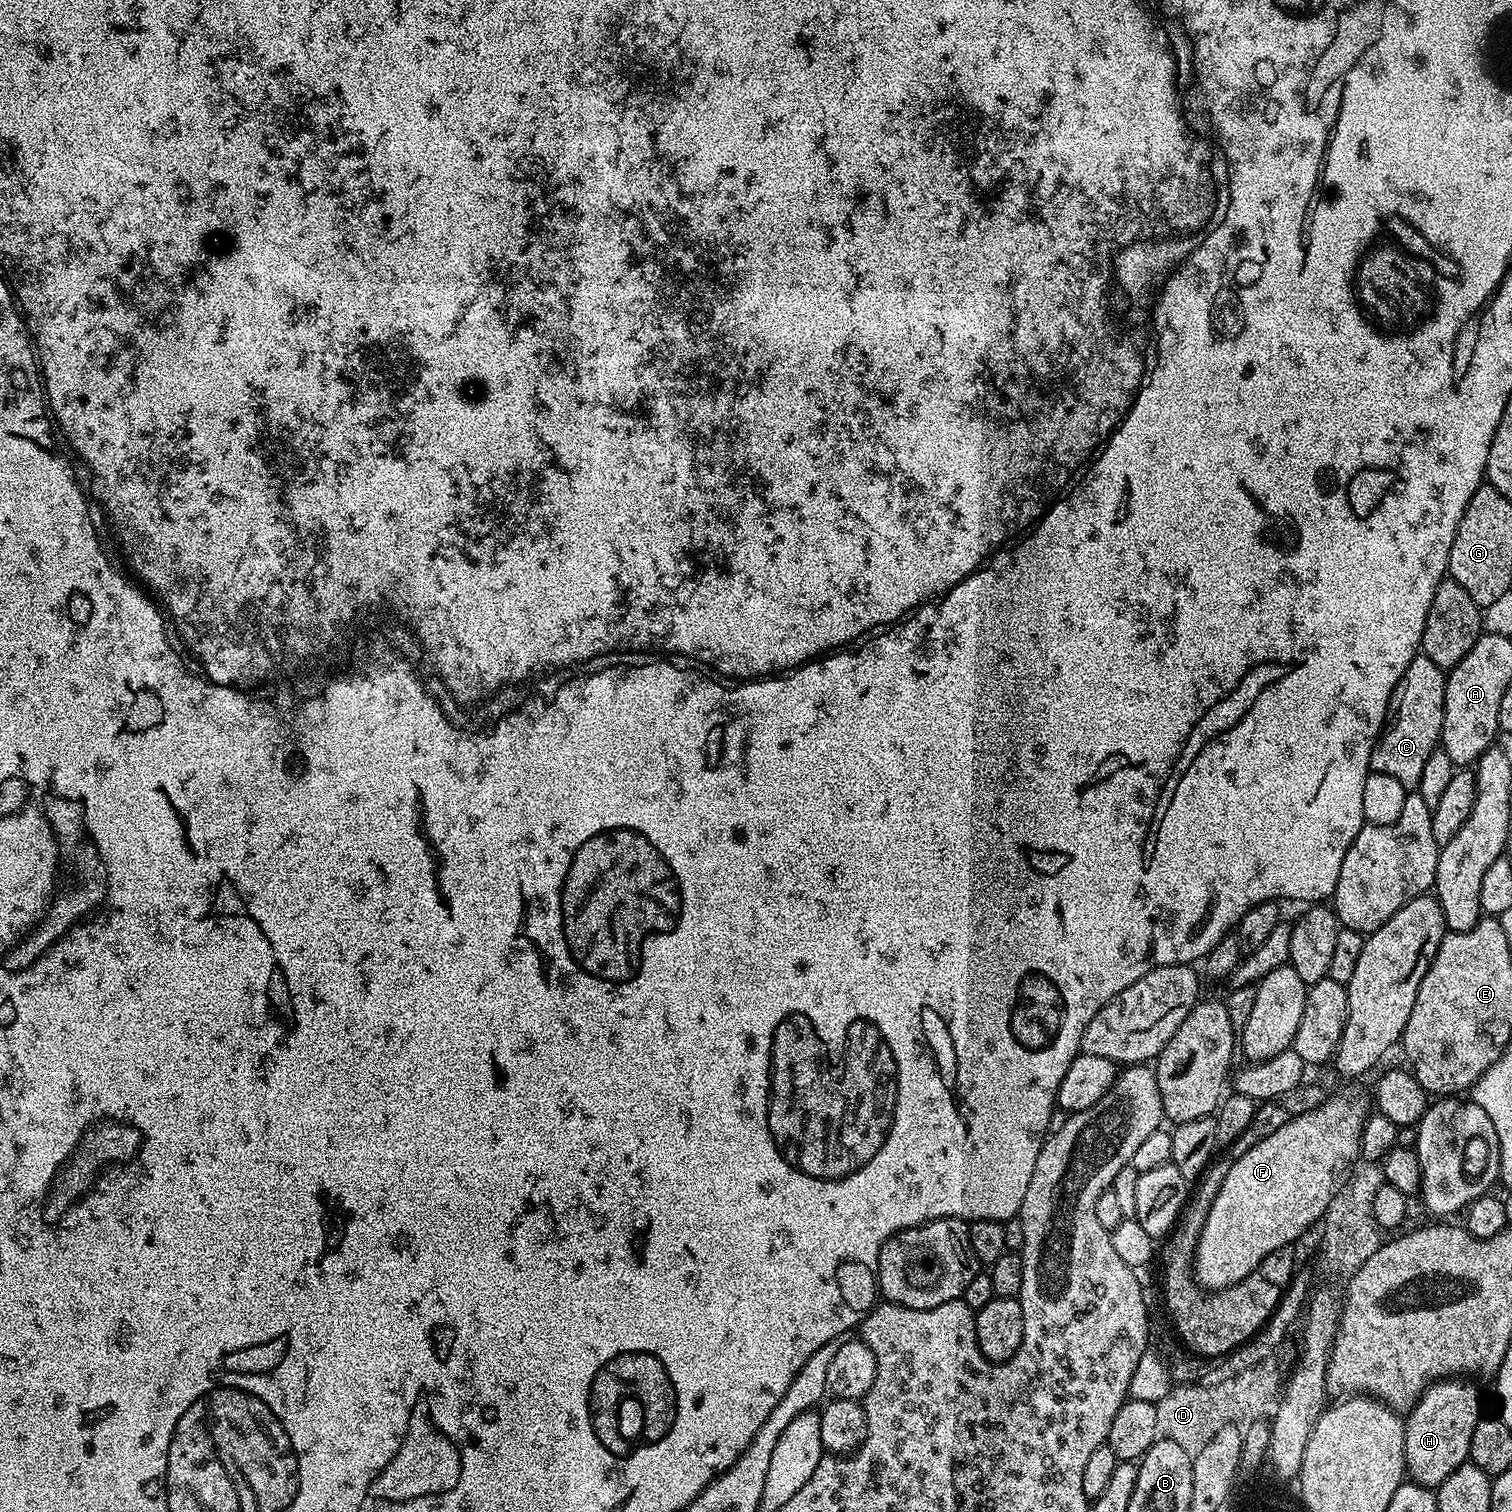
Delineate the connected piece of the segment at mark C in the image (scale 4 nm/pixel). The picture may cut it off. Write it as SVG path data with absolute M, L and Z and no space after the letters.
M1418 654L1410 662L1410 666L1406 666L1398 688L1394 715L1387 721L1379 740L1372 748L1370 769L1393 776L1402 786L1412 790L1419 785L1426 761L1430 759L1430 754L1438 751L1440 744L1446 702L1445 669L1435 665L1428 656Z

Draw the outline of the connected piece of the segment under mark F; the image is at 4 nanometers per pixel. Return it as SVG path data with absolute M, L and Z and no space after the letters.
M1329 1095L1314 1110L1310 1110L1301 1116L1289 1118L1284 1125L1278 1127L1278 1130L1274 1131L1268 1137L1257 1139L1254 1146L1250 1146L1244 1155L1233 1162L1233 1165L1230 1166L1230 1171L1227 1172L1226 1178L1223 1179L1222 1188L1219 1190L1217 1198L1214 1199L1213 1206L1210 1207L1210 1214L1207 1215L1205 1225L1202 1226L1200 1237L1197 1240L1194 1273L1196 1283L1199 1284L1201 1289L1219 1290L1229 1288L1245 1280L1247 1276L1253 1275L1259 1269L1262 1258L1266 1258L1266 1254L1270 1254L1273 1250L1278 1250L1287 1244L1293 1245L1299 1235L1310 1227L1312 1223L1319 1219L1325 1219L1326 1213L1332 1208L1332 1199L1338 1194L1338 1189L1341 1187L1342 1181L1349 1175L1353 1165L1361 1159L1360 1139L1362 1138L1362 1130L1369 1115L1369 1101L1367 1104L1362 1097Z

